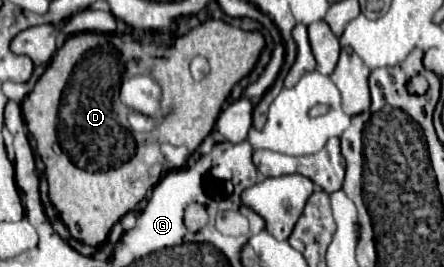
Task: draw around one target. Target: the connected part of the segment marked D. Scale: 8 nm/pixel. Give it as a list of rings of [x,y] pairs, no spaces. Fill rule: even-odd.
[[[207,20],[205,24],[199,24],[187,36],[175,38],[173,46],[169,48],[159,44],[133,42],[129,34],[115,36],[115,34],[83,32],[69,36],[53,56],[49,68],[39,78],[31,94],[23,100],[23,118],[29,134],[37,142],[37,150],[45,164],[49,198],[57,208],[57,212],[61,214],[71,236],[93,248],[105,244],[111,228],[147,196],[149,188],[153,188],[163,178],[163,174],[169,172],[169,170],[151,170],[153,164],[167,164],[159,144],[161,142],[169,142],[173,146],[187,144],[187,148],[197,150],[199,144],[213,130],[221,106],[229,98],[233,86],[253,70],[263,46],[265,42],[259,32],[243,32],[241,28],[229,26],[221,20]],[[195,56],[205,56],[211,66],[211,72],[199,82],[195,82],[189,72],[189,62]],[[135,66],[141,66],[141,72],[147,72],[153,78],[157,78],[163,88],[165,118],[157,128],[153,128],[147,134],[135,134],[127,126],[127,110],[119,100],[121,80],[123,76],[133,76]]]

